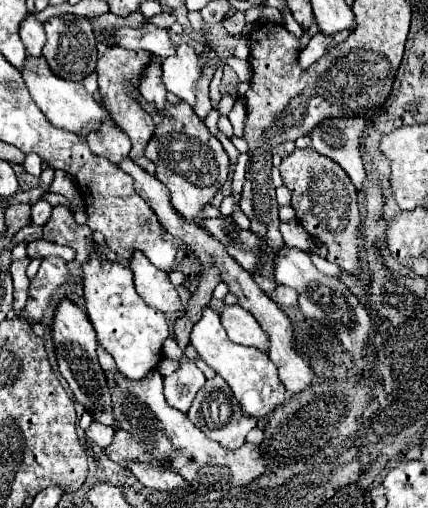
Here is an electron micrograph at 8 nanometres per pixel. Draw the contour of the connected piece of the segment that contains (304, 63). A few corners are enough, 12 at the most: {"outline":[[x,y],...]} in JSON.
{"outline":[[351,31],[337,35],[315,33],[299,55],[303,69],[343,41]]}

